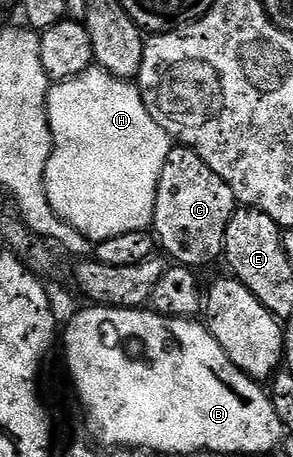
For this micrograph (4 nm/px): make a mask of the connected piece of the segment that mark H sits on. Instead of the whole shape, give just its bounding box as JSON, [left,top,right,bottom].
[44,67,170,239]

